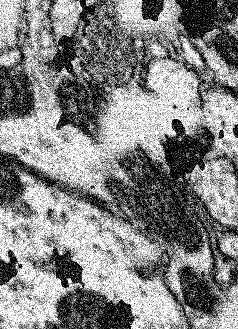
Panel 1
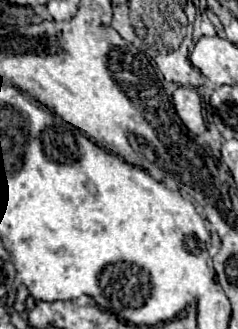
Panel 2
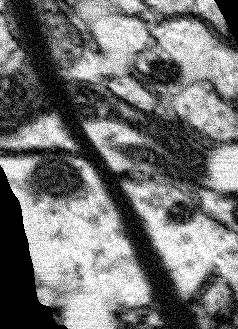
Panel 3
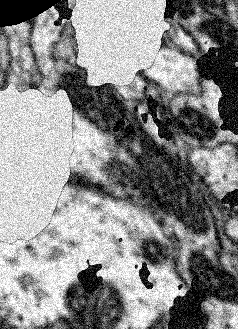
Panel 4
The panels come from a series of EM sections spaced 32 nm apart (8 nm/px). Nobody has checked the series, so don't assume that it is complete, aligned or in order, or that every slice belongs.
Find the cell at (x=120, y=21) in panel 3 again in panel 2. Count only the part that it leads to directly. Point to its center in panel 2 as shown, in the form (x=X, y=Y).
(x=221, y=63)

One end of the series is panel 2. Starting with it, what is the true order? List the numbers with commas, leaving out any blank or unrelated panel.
2, 4, 1, 3

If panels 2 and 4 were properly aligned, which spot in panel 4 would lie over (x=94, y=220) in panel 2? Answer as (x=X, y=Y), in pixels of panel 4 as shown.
(x=45, y=243)

